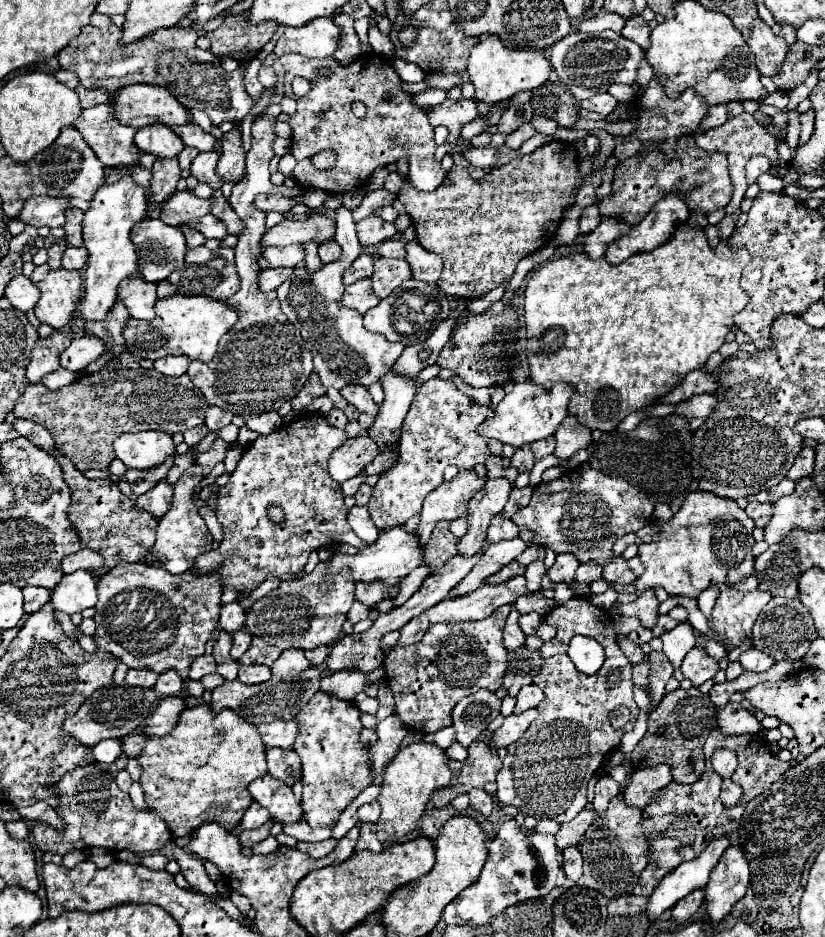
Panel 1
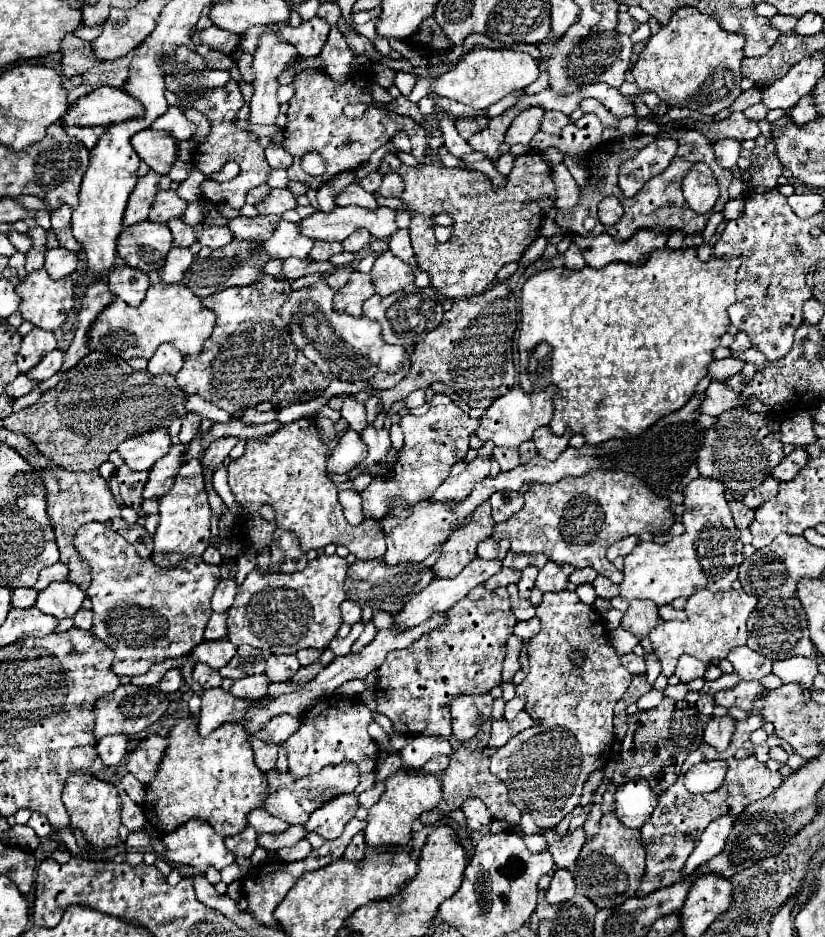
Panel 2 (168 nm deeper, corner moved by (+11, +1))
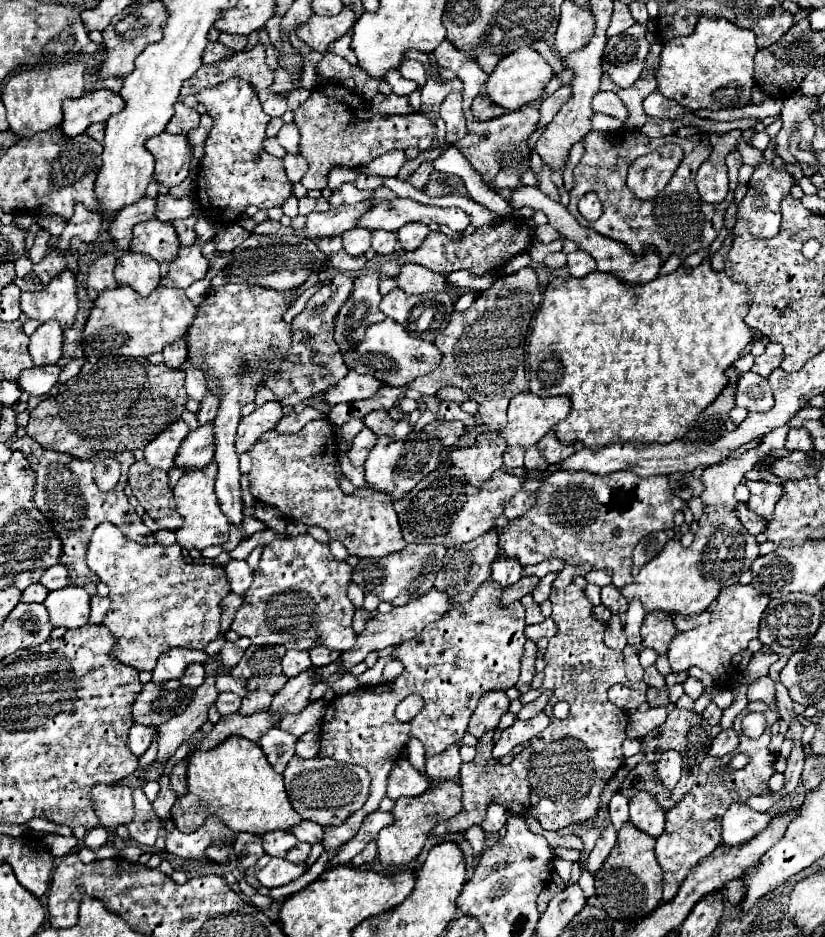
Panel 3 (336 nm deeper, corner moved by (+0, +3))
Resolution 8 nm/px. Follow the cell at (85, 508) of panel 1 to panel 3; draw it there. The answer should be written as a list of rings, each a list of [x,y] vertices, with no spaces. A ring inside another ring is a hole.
[[[28,435],[12,441],[10,449],[12,451],[22,451],[24,457],[28,459],[32,471],[36,473],[34,503],[40,509],[40,513],[50,521],[50,525],[56,531],[56,535],[60,537],[60,543],[62,543],[60,563],[68,569],[72,585],[86,589],[90,595],[96,595],[98,577],[88,569],[88,565],[84,563],[84,557],[86,557],[86,549],[88,549],[92,531],[100,523],[108,521],[108,523],[116,525],[128,539],[134,539],[134,543],[140,543],[140,545],[154,545],[156,543],[154,535],[148,533],[146,525],[142,523],[142,519],[138,517],[134,507],[128,503],[128,497],[124,495],[126,471],[134,463],[134,453],[132,451],[126,451],[126,453],[118,455],[118,459],[122,463],[120,481],[116,483],[116,487],[112,491],[102,493],[96,487],[94,479],[92,479],[92,469],[94,469],[92,461],[86,463],[86,461],[76,459],[76,457],[68,455],[68,453],[58,453],[58,451],[44,449],[44,447],[36,445],[36,441],[32,441],[32,437],[28,437]]]

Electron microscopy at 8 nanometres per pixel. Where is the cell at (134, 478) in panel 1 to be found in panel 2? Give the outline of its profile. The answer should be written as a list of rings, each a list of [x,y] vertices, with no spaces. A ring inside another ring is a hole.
[[[121,465],[117,469],[117,481],[119,481],[119,489],[121,489],[121,497],[125,501],[127,507],[133,507],[135,511],[139,511],[143,499],[141,499],[141,491],[143,491],[143,485],[147,481],[147,475],[149,471],[131,471],[129,467]]]

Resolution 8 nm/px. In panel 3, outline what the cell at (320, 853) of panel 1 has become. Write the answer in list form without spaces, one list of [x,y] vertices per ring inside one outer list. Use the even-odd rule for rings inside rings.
[[[296,843],[296,847],[290,849],[284,859],[298,865],[298,863],[304,863],[308,855],[310,855],[310,845],[308,845],[308,843]]]

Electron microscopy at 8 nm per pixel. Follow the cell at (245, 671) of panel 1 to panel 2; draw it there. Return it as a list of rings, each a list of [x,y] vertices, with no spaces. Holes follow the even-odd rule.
[[[261,673],[261,675],[249,675],[249,677],[233,681],[231,693],[235,697],[241,697],[241,699],[243,697],[245,699],[257,699],[261,695],[267,695],[267,687],[269,687],[269,681],[267,681],[265,673]]]

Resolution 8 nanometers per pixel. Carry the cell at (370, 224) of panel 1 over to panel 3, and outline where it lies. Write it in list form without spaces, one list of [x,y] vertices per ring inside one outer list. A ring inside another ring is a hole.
[[[348,229],[342,233],[342,247],[348,255],[364,255],[370,247],[370,237],[368,229]]]

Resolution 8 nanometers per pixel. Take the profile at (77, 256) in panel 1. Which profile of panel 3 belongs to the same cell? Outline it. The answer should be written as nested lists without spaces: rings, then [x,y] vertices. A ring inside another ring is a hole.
[[[50,251],[40,263],[34,265],[34,273],[38,275],[42,285],[48,285],[48,281],[56,277],[56,273],[62,273],[64,269],[66,269],[66,259],[58,251]]]

